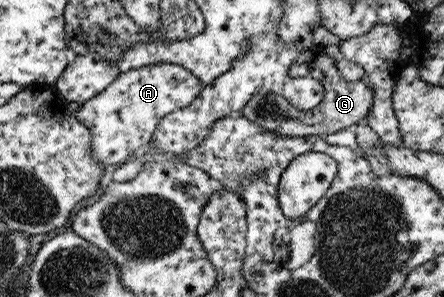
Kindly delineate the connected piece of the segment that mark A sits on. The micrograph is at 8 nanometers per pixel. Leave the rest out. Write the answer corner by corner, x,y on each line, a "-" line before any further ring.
154,64
121,73
104,91
71,114
90,131
97,162
119,166
151,141
157,125
169,113
190,105
200,95
200,80
181,65

